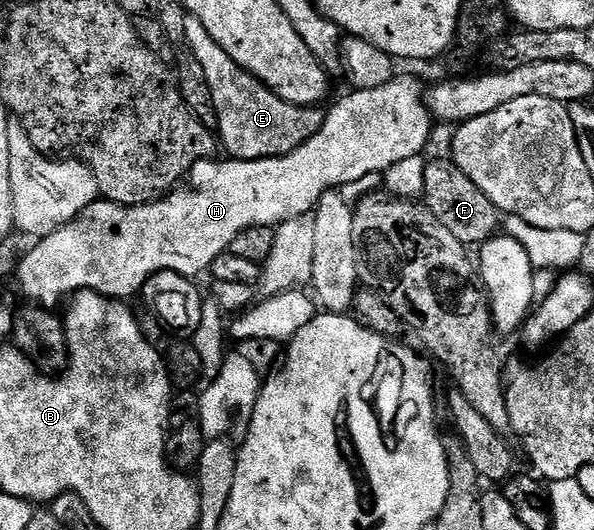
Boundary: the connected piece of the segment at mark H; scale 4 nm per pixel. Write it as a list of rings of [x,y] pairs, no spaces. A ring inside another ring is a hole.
[[[395,76],[388,84],[384,84],[384,88],[351,89],[349,93],[330,111],[325,111],[322,127],[316,136],[282,158],[261,158],[255,162],[226,160],[214,182],[207,186],[196,190],[178,188],[142,206],[121,206],[105,200],[94,202],[67,226],[60,227],[47,238],[37,239],[33,243],[34,247],[23,258],[21,255],[16,266],[16,279],[23,296],[30,298],[26,300],[39,308],[61,307],[67,296],[79,294],[82,290],[94,290],[105,298],[130,300],[133,294],[135,297],[141,291],[142,285],[151,276],[162,270],[175,270],[187,276],[205,275],[216,256],[227,253],[232,240],[236,240],[244,228],[276,228],[281,222],[305,218],[326,194],[356,180],[364,180],[364,176],[369,174],[385,175],[386,170],[400,160],[423,153],[422,149],[430,138],[432,119],[426,106],[424,86],[422,90],[416,79]]]

